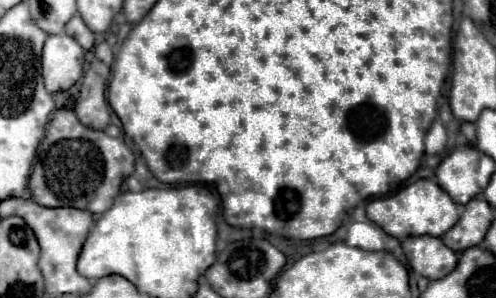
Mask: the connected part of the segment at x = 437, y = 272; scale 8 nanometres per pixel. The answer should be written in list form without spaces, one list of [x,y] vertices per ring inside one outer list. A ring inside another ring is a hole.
[[[406,237],[402,249],[410,261],[410,267],[428,279],[442,279],[442,275],[448,275],[458,263],[454,251],[450,251],[440,237]]]

